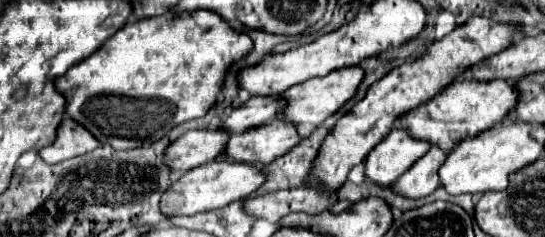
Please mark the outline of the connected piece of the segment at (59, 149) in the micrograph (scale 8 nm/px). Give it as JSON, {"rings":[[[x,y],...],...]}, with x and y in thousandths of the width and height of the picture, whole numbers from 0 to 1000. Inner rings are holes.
{"rings":[[[123,489],[105,549],[105,591],[86,624],[72,633],[72,658],[86,692],[105,692],[105,684],[171,641],[174,624],[182,624],[182,608],[185,599],[167,557],[160,557],[160,540],[152,540],[145,515]]]}

